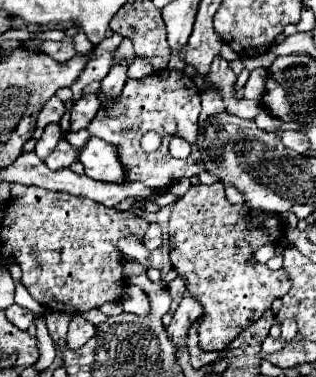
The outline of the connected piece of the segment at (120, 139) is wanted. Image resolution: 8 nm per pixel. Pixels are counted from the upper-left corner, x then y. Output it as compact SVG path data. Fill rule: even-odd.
M161 70L159 74L151 74L141 80L127 80L121 96L111 100L111 104L103 102L101 110L91 120L87 130L91 136L97 136L119 148L119 158L123 160L123 166L127 168L127 180L141 180L149 188L165 188L183 176L193 178L205 170L201 152L195 144L197 134L199 134L199 126L197 126L199 112L201 112L201 96L199 96L199 90L195 88L193 78L185 76L183 72ZM167 118L175 120L177 136L185 138L193 148L189 158L185 158L185 160L177 160L169 154L171 134L167 134L163 130L163 124ZM145 130L155 130L163 138L161 146L151 154L147 154L139 148L139 140L145 134Z

